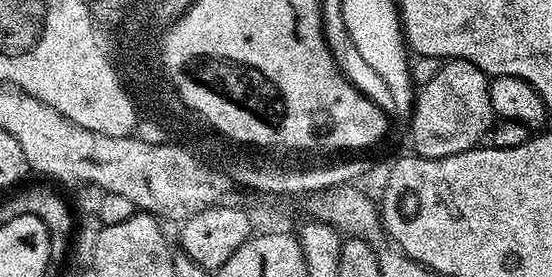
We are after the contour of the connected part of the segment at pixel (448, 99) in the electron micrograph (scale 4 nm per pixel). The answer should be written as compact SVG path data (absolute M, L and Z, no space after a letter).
M448 59L441 64L438 75L430 83L419 86L410 114L412 120L412 145L415 156L442 159L450 155L475 149L485 140L494 124L490 107L488 74L472 61Z

